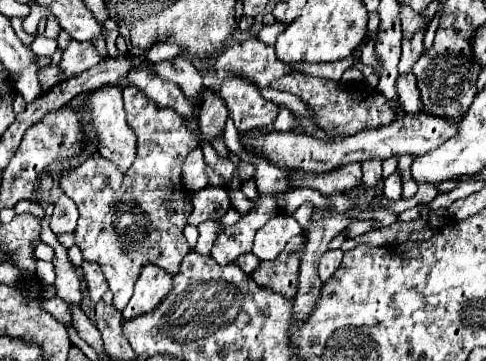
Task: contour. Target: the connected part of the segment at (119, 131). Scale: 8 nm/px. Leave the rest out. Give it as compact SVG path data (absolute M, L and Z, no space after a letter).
M103 85L103 87L95 89L93 93L87 95L83 113L89 119L91 129L93 129L95 137L97 137L97 151L101 155L105 155L107 159L111 159L113 163L117 163L117 167L121 167L121 171L127 171L127 167L135 159L135 135L127 127L127 121L125 121L121 89L115 87L115 85Z

